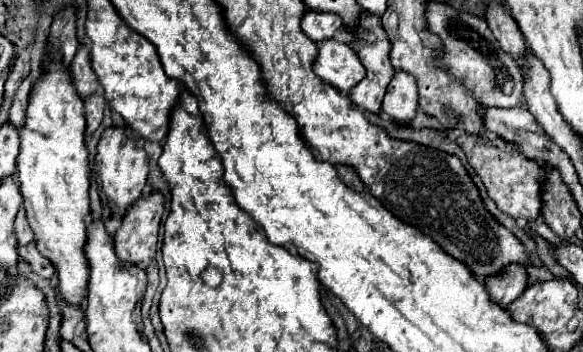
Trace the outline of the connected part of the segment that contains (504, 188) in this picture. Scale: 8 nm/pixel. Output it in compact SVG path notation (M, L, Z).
M461 134L457 138L459 148L465 152L467 162L473 166L475 174L483 180L489 198L497 204L499 210L507 212L517 220L535 220L541 212L541 184L539 178L543 176L541 166L529 158L525 158L517 148L505 144L505 150L495 148L487 138Z

